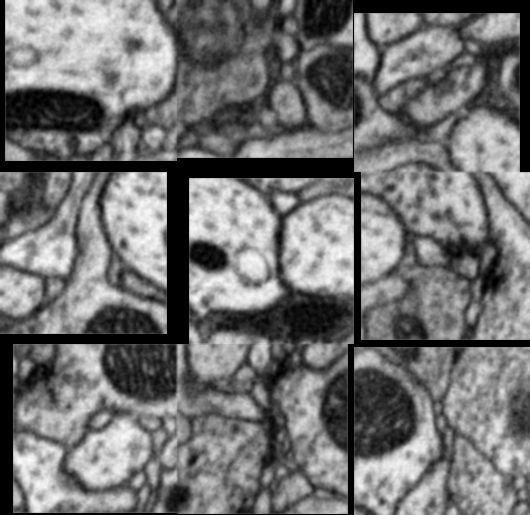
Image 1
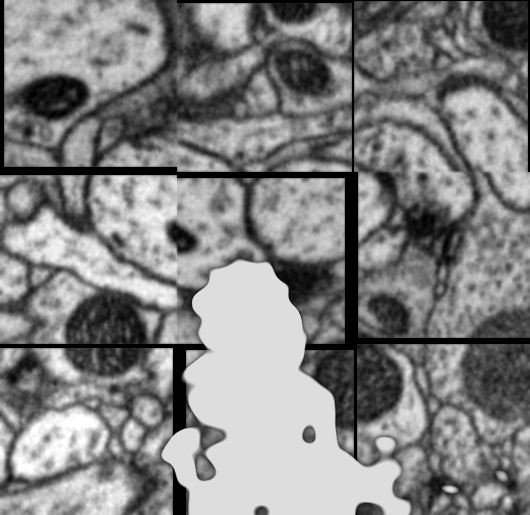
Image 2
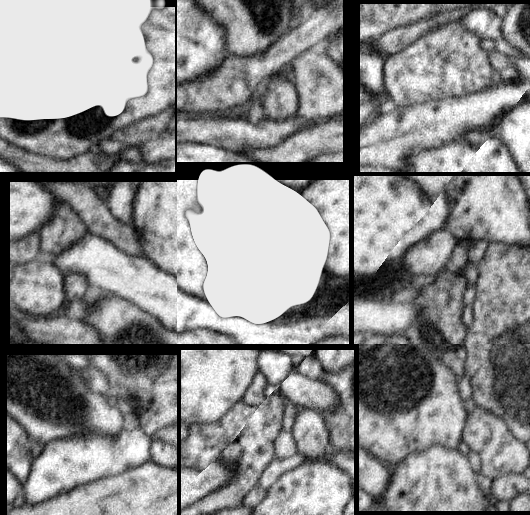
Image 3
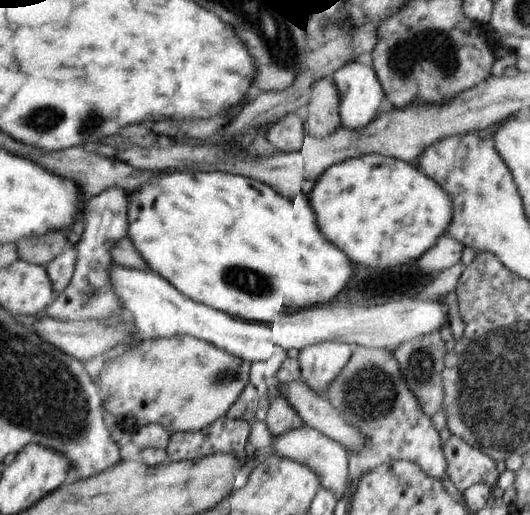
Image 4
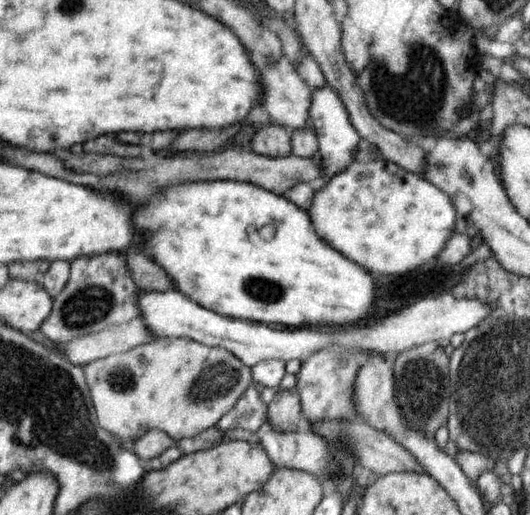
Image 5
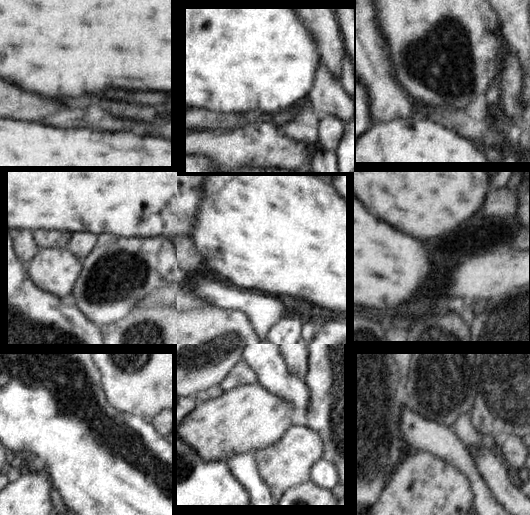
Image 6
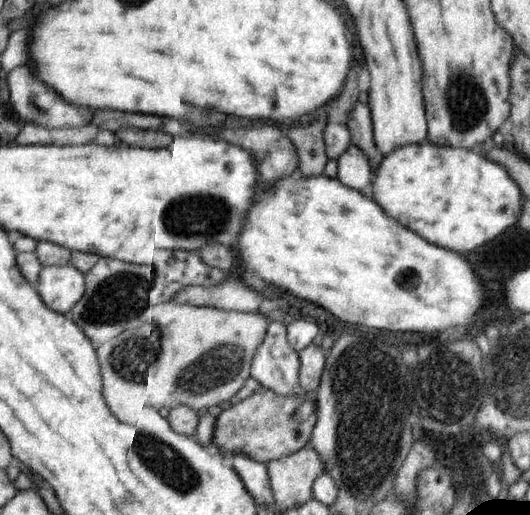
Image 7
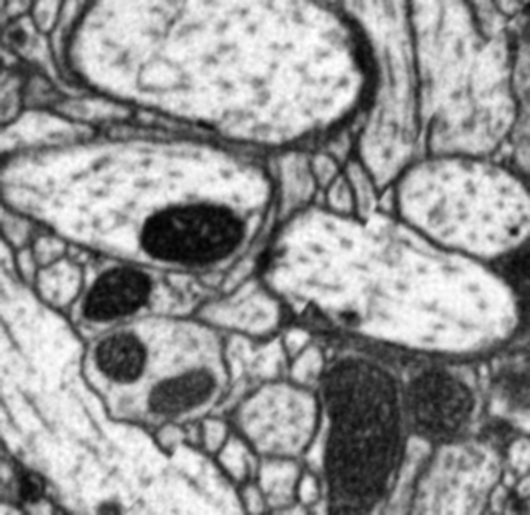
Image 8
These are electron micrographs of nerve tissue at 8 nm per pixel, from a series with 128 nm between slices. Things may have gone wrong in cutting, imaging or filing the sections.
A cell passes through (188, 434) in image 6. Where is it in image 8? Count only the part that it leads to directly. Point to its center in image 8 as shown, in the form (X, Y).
(278, 421)

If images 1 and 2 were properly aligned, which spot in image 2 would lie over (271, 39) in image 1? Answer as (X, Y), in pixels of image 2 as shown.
(232, 27)

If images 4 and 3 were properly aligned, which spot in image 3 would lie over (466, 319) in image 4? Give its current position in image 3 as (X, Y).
(486, 311)

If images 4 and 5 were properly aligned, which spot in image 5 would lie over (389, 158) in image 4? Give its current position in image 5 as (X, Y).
(372, 165)

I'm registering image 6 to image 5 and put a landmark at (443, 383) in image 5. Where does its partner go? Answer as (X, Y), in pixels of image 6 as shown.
(465, 358)

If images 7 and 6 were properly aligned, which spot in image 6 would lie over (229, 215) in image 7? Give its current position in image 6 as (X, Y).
(209, 214)

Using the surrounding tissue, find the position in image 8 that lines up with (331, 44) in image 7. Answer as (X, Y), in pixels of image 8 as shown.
(323, 64)

